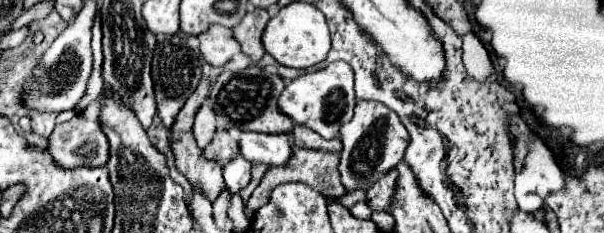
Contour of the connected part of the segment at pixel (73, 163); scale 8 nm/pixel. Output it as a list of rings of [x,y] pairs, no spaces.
[[[92,101],[82,113],[78,113],[74,119],[70,119],[68,123],[56,125],[52,135],[50,135],[50,149],[48,153],[52,153],[54,161],[66,169],[72,167],[102,167],[108,161],[108,141],[106,135],[100,129],[100,101]]]

